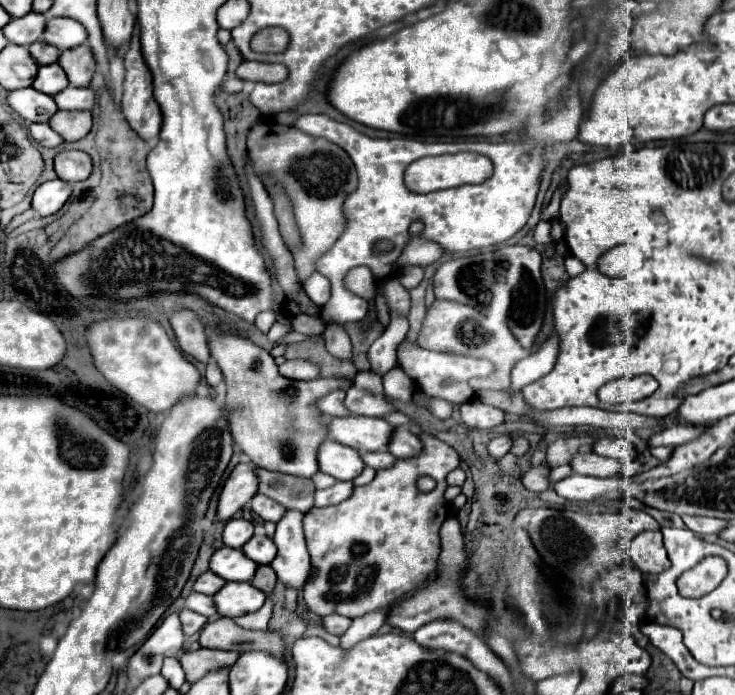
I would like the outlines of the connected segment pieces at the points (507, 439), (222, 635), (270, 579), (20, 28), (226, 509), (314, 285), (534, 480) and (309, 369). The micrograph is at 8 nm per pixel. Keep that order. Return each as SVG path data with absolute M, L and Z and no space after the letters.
M497 436L497 438L493 438L489 444L487 444L487 452L489 452L489 456L493 456L493 458L501 458L503 454L507 454L509 452L509 448L511 448L511 436Z
M231 618L211 620L199 636L201 648L211 650L233 650L233 652L253 652L265 650L275 658L285 660L285 642L277 630L245 630Z
M259 566L257 572L255 572L255 576L253 576L253 580L251 580L251 584L255 588L259 588L261 592L265 592L265 594L273 592L275 582L277 582L277 576L273 574L273 570L269 566Z
M29 12L21 18L11 18L9 24L3 26L3 34L9 42L19 44L19 46L31 46L33 42L41 40L41 34L45 30L47 18L45 14Z
M237 464L229 478L223 484L223 490L219 494L217 502L217 516L215 520L227 522L235 516L237 510L243 508L243 504L257 494L257 478L253 472L253 464Z
M313 272L305 280L305 292L311 298L311 302L315 302L317 306L323 306L323 304L327 304L329 296L331 296L331 284L329 284L329 280L323 274Z
M531 466L523 476L523 484L527 490L531 492L543 492L547 488L551 488L551 480L549 480L549 472L551 468L549 466Z
M287 360L285 364L279 366L279 372L285 376L285 378L291 378L291 380L315 380L319 376L319 368L313 366L311 362L305 362L305 360Z

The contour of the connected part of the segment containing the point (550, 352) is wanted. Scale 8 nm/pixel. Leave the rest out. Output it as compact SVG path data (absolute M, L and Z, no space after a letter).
M557 334L553 338L549 338L537 352L529 354L529 358L523 358L511 374L511 386L509 386L509 394L521 392L527 384L537 382L539 378L543 378L545 374L549 374L555 366L557 354L559 354L559 338Z

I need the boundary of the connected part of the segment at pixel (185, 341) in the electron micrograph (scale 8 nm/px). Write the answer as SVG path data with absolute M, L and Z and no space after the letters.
M175 310L171 314L171 326L175 330L177 342L185 354L191 354L199 362L207 364L209 360L209 346L205 336L205 326L199 316L191 310Z

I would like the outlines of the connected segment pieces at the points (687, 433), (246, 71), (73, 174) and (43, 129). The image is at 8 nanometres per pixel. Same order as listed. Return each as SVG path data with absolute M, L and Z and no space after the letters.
M671 426L651 436L649 446L681 446L701 434L705 426Z
M243 60L241 66L237 68L237 76L245 80L259 80L265 84L273 84L273 82L283 82L287 78L287 66Z
M65 150L55 156L55 172L67 182L87 180L93 170L91 156L81 150Z
M31 124L31 126L29 126L29 132L31 132L31 136L33 136L41 146L57 148L59 144L63 144L63 138L61 138L49 124Z

